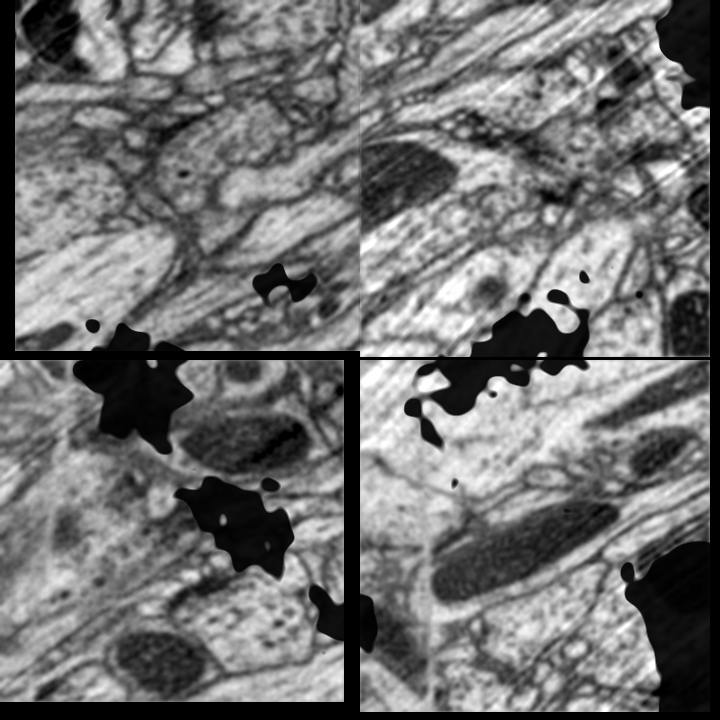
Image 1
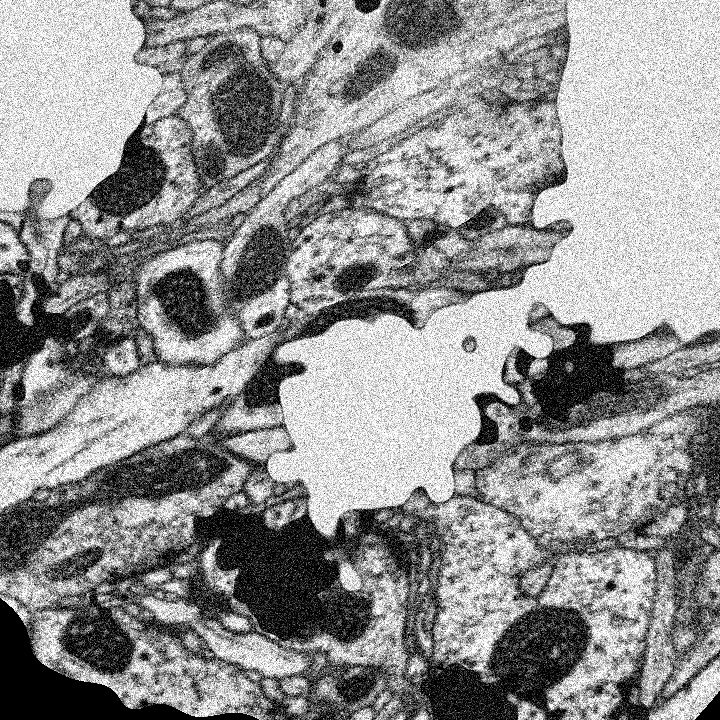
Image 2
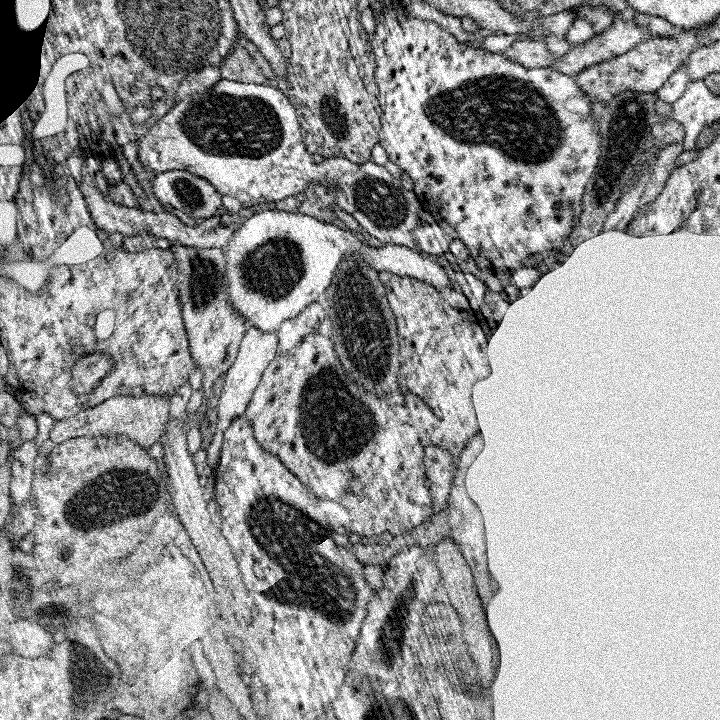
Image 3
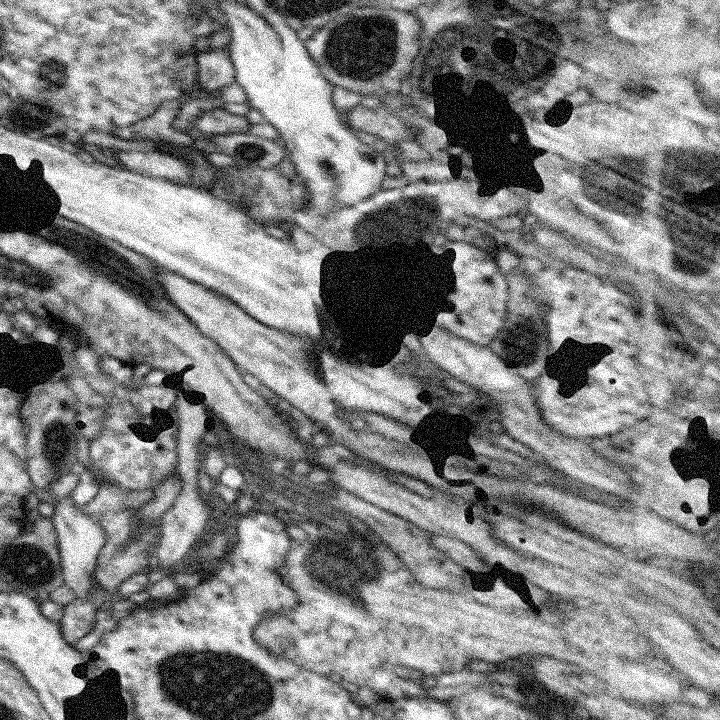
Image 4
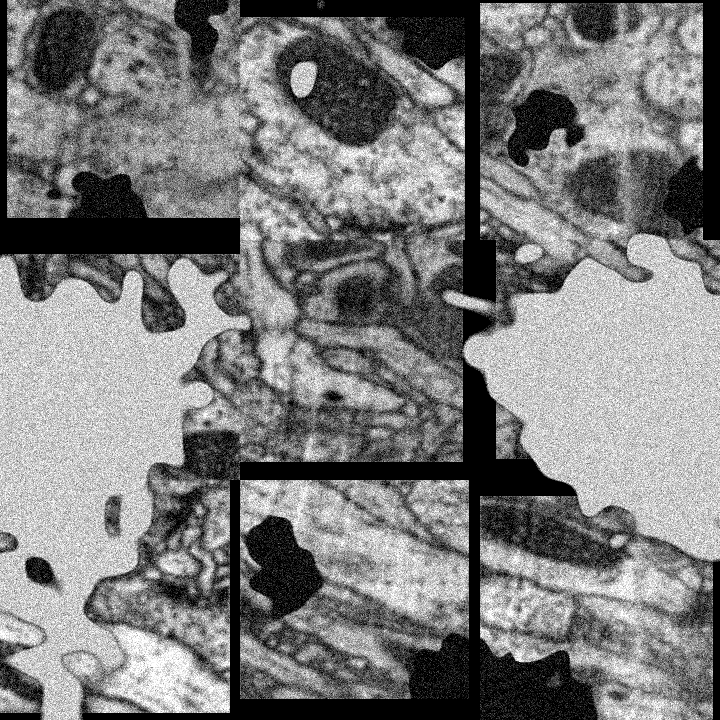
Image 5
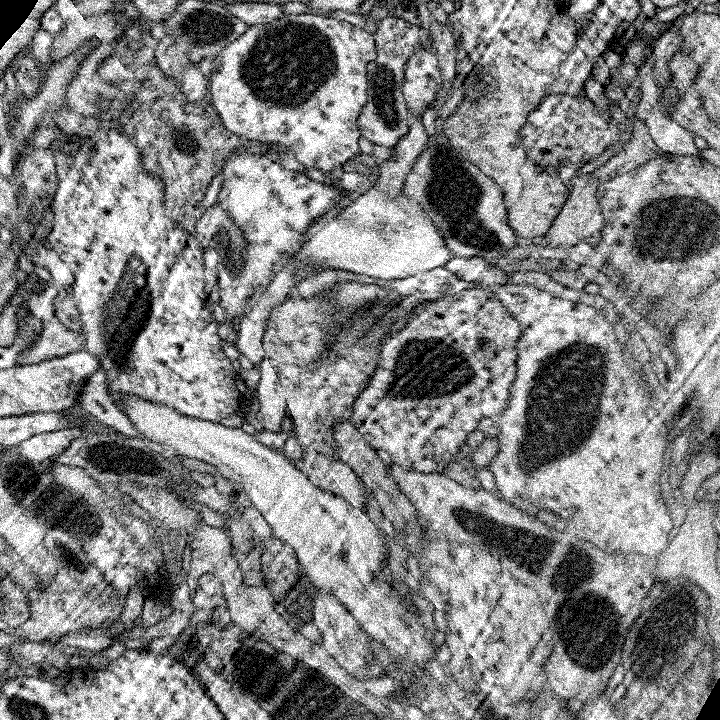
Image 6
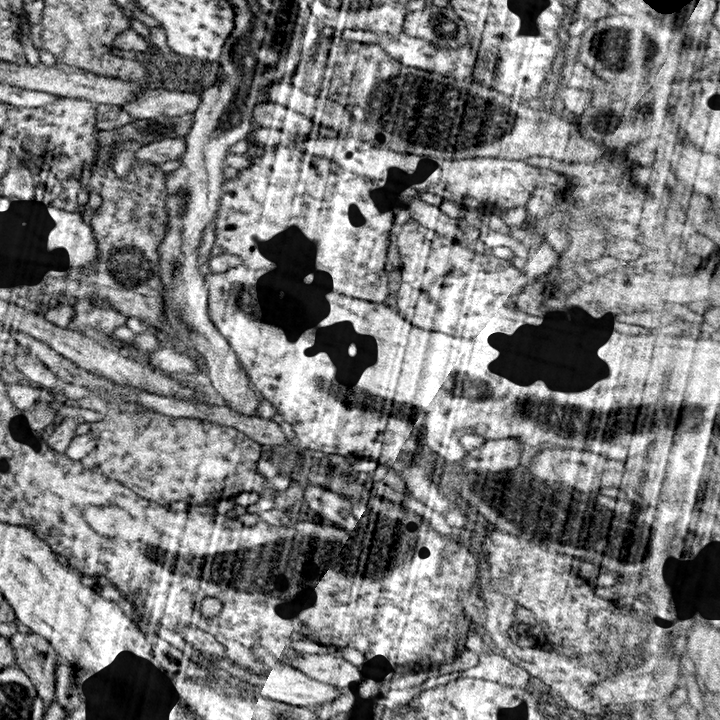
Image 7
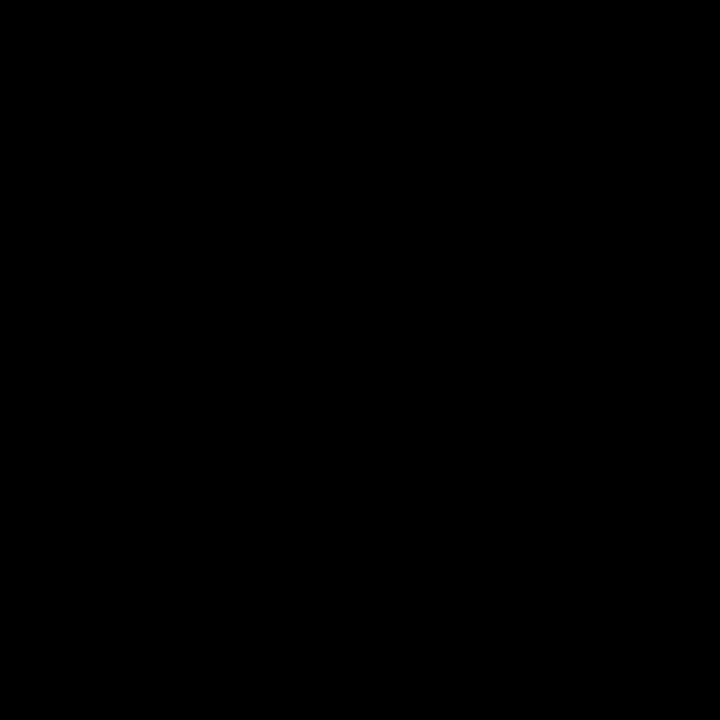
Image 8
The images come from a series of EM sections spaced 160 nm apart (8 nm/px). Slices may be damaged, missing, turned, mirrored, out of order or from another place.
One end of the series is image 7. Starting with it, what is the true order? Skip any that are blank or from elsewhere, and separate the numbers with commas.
7, 1, 5, 4, 2, 3, 6

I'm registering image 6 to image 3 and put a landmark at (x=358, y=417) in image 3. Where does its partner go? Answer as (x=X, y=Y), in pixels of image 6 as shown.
(x=415, y=373)

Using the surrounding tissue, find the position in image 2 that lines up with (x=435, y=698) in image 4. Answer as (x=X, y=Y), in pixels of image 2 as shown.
(x=717, y=496)

